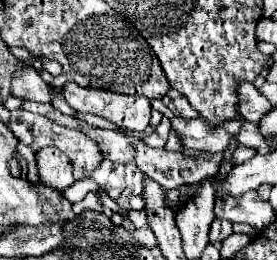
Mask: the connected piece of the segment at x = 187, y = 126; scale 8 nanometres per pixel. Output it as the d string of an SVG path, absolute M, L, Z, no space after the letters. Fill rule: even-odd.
M180 116L172 118L172 128L178 132L184 148L204 148L204 152L222 152L230 144L230 138L238 136L242 120L222 122L222 126L206 126L202 118L182 120Z

